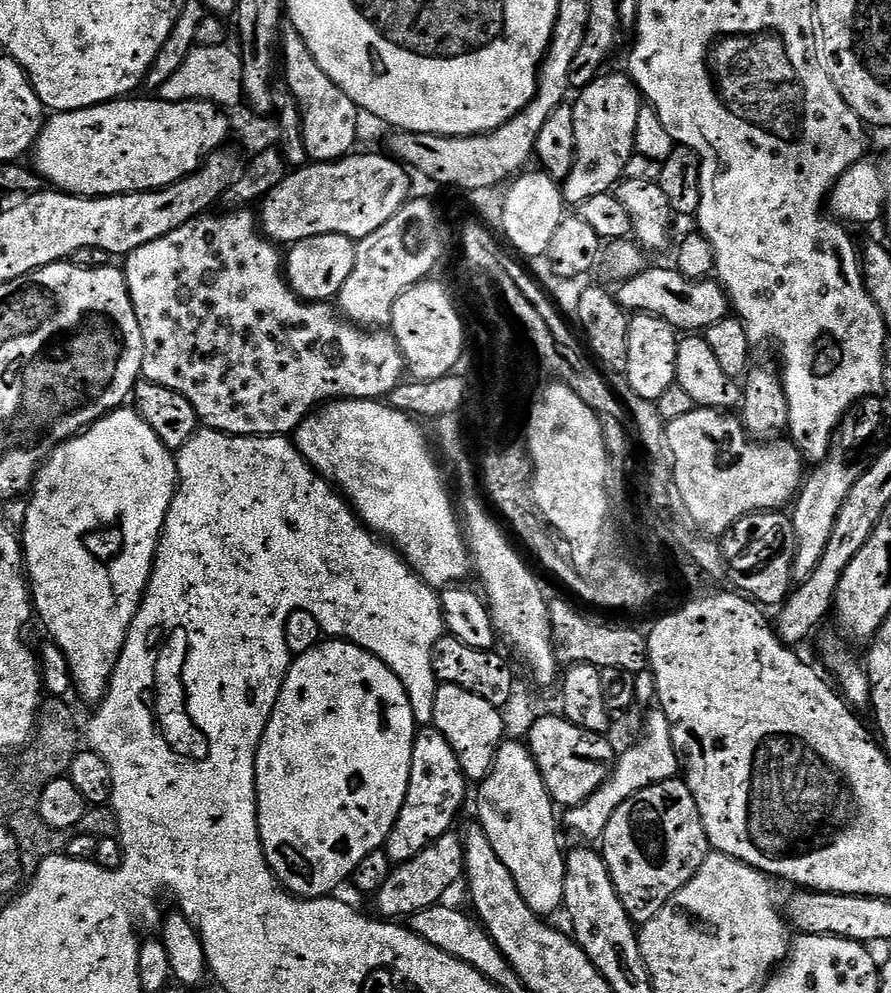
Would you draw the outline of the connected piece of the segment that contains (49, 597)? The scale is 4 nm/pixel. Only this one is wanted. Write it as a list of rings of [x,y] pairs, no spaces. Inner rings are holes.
[[[125,406],[103,416],[84,429],[78,436],[72,436],[53,450],[51,456],[44,461],[44,465],[36,473],[36,482],[30,489],[30,499],[27,501],[25,522],[22,525],[22,547],[24,549],[24,563],[26,575],[30,581],[32,590],[32,602],[35,615],[44,623],[44,628],[49,632],[51,643],[57,644],[62,654],[67,658],[72,671],[72,683],[75,691],[80,691],[84,700],[99,702],[108,693],[108,684],[114,674],[116,663],[123,652],[124,640],[128,636],[128,628],[134,622],[136,611],[144,600],[144,594],[148,591],[148,583],[152,577],[152,563],[156,561],[156,547],[160,545],[160,538],[164,534],[164,523],[168,517],[168,511],[172,505],[172,499],[176,496],[176,458],[172,451],[164,445],[150,430],[148,423],[137,414],[135,407]]]

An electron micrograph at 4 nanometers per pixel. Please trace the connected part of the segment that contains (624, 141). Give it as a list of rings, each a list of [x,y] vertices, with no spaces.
[[[601,74],[593,84],[579,89],[577,96],[580,97],[571,105],[576,154],[573,168],[562,184],[564,199],[569,205],[579,206],[590,198],[598,198],[598,194],[611,193],[625,179],[627,172],[624,171],[634,160],[642,97],[627,75],[608,75]]]

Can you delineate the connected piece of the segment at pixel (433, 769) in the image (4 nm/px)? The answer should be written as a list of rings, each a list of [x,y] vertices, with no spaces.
[[[434,726],[421,727],[412,751],[406,798],[388,835],[386,851],[393,865],[406,863],[426,850],[426,846],[442,838],[442,834],[453,831],[452,823],[468,796],[468,787],[470,781],[458,762],[458,754],[454,754],[454,746],[450,746],[450,742]]]

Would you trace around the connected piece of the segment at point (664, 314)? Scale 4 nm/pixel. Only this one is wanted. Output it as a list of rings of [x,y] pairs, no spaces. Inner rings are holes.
[[[672,266],[647,267],[639,275],[632,276],[619,286],[620,292],[615,293],[615,298],[625,312],[657,316],[665,320],[671,328],[684,334],[703,333],[712,324],[727,320],[730,316],[728,294],[715,279],[691,280]]]

